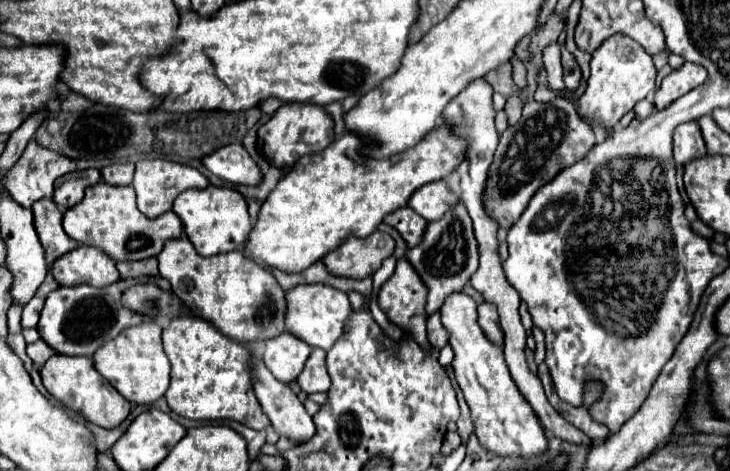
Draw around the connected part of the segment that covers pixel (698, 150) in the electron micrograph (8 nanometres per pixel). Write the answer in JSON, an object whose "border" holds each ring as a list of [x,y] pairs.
{"border":[[[698,121],[678,125],[674,131],[674,161],[676,163],[688,163],[696,157],[706,155],[706,145],[700,133]]]}

